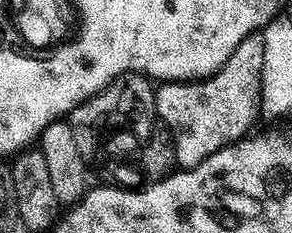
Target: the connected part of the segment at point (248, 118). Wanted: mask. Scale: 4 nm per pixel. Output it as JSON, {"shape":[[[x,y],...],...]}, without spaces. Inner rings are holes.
{"shape":[[[263,34],[247,35],[230,53],[230,61],[209,79],[187,83],[161,82],[155,88],[155,114],[160,114],[163,126],[172,136],[176,150],[177,168],[199,167],[206,157],[237,143],[253,130],[256,118],[262,114],[260,86],[262,85],[262,57],[266,57]]]}

